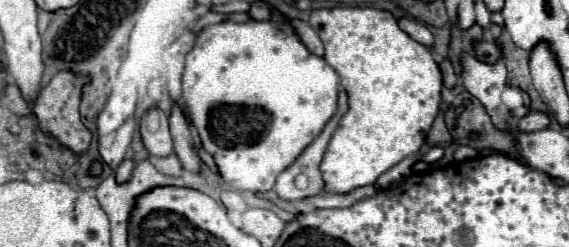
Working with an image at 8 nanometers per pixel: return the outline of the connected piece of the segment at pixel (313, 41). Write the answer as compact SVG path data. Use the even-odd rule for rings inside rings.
M291 20L291 26L295 28L295 32L297 32L297 36L301 38L301 42L305 42L305 46L309 46L309 50L311 50L313 54L323 56L323 52L325 52L325 50L323 50L323 44L321 44L317 32L315 32L307 22L303 22L303 20Z

